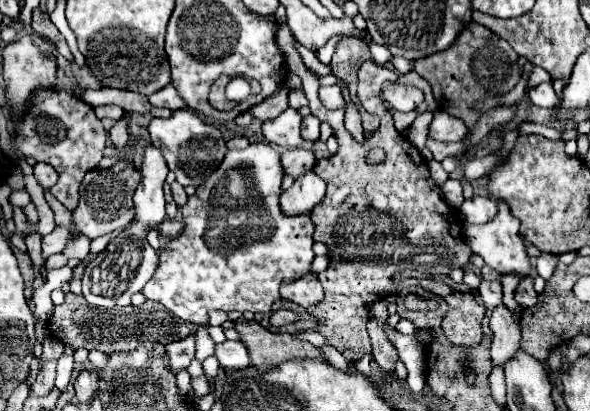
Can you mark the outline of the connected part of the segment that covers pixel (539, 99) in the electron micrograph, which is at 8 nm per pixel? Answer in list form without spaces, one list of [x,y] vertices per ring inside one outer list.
[[[540,83],[532,89],[528,89],[528,97],[538,107],[546,107],[546,109],[556,107],[556,93],[552,89],[552,83]]]

